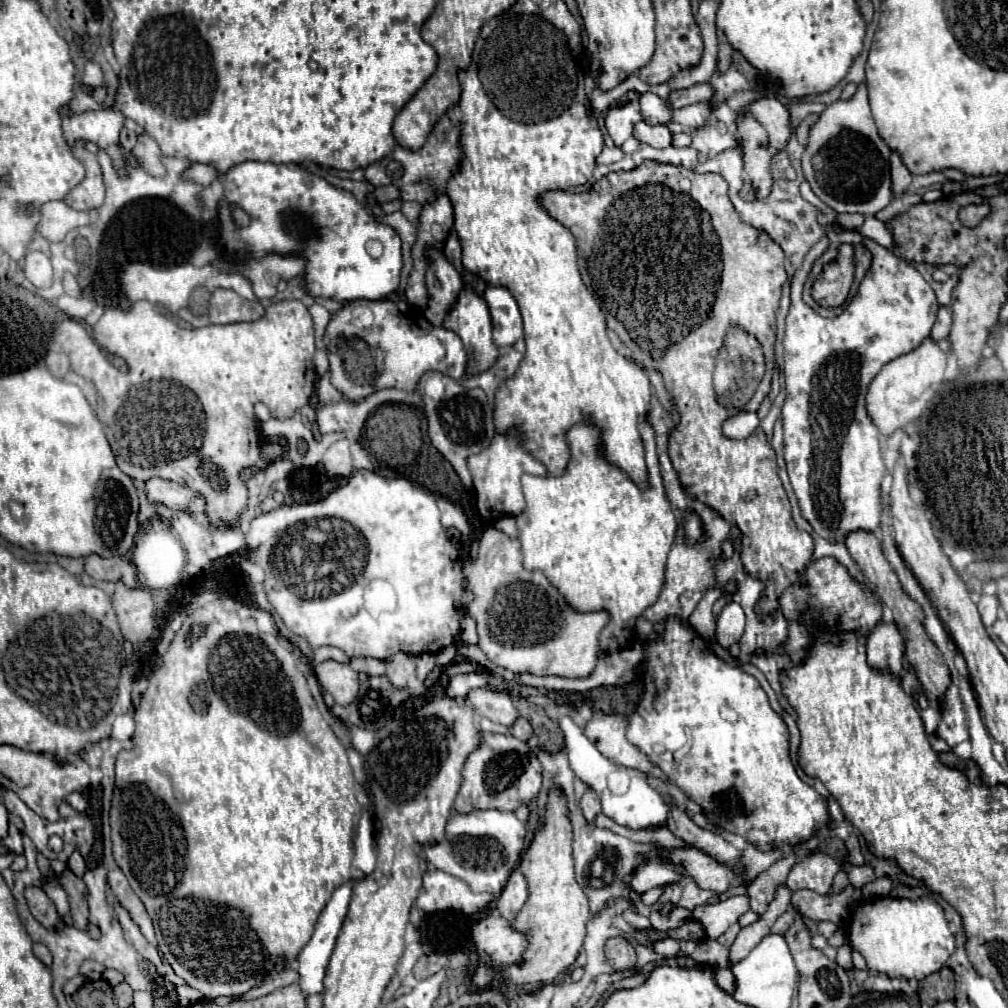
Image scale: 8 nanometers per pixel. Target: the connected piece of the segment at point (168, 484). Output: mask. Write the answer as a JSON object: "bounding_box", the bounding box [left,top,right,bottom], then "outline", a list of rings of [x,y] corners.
{"bounding_box":[144,477,204,513],"outline":[[[154,477],[144,483],[144,493],[146,493],[148,501],[162,503],[174,511],[180,511],[180,509],[184,511],[190,507],[194,507],[194,511],[200,511],[200,513],[204,511],[204,499],[196,491],[190,491],[172,481]]]}

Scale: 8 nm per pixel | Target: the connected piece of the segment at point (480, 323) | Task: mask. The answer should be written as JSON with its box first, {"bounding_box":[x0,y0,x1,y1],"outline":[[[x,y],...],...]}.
{"bounding_box":[442,285,500,367],"outline":[[[470,285],[462,287],[462,293],[458,293],[454,309],[446,313],[442,325],[444,329],[458,333],[458,337],[464,341],[464,345],[472,351],[472,355],[478,361],[488,361],[490,367],[498,359],[500,351],[492,343],[492,321],[488,305],[484,297],[480,297]]]}

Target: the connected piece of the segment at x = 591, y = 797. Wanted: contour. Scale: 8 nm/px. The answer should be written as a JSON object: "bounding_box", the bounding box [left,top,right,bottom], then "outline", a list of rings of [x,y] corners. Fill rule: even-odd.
{"bounding_box":[580,789,600,821],"outline":[[[588,789],[588,791],[582,795],[580,807],[582,807],[584,817],[590,819],[590,821],[600,813],[600,799],[598,799],[598,795],[594,793],[594,789]]]}

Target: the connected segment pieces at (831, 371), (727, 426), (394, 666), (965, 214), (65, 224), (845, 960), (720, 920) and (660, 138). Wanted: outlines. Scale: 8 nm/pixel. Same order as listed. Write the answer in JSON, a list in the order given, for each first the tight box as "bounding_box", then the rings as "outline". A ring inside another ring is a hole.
[{"bounding_box":[782,237,938,541],"outline":[[[822,237],[804,257],[802,269],[792,277],[792,303],[786,317],[784,337],[784,379],[786,379],[786,403],[782,407],[784,423],[784,459],[792,489],[798,497],[804,519],[814,527],[818,535],[828,541],[842,541],[850,531],[878,531],[880,525],[880,483],[884,477],[884,463],[880,457],[878,429],[866,413],[866,393],[876,373],[894,357],[912,351],[930,335],[936,321],[938,301],[932,287],[924,277],[890,249],[878,245],[872,239],[864,239],[864,247],[872,253],[872,267],[862,279],[858,293],[848,303],[842,315],[834,319],[820,317],[802,301],[802,287],[810,275],[814,261],[828,249],[830,241]]]},{"bounding_box":[722,411,760,439],"outline":[[[742,411],[742,413],[726,419],[722,429],[724,429],[724,435],[730,437],[730,439],[746,439],[748,435],[754,433],[758,423],[760,423],[760,419],[758,419],[756,413]]]},{"bounding_box":[386,653,416,687],"outline":[[[396,653],[394,657],[386,659],[386,677],[396,685],[396,687],[406,687],[408,677],[416,673],[416,663],[412,655],[406,653]]]},{"bounding_box":[960,205,988,227],"outline":[[[968,205],[960,211],[960,221],[966,227],[976,227],[988,215],[988,211],[988,205]]]},{"bounding_box":[38,201,88,241],"outline":[[[52,201],[42,207],[42,221],[38,225],[38,233],[48,241],[62,241],[68,231],[86,227],[88,223],[88,213],[74,211],[64,201]]]},{"bounding_box":[836,945,852,969],"outline":[[[842,945],[838,947],[836,962],[838,965],[842,965],[842,969],[852,969],[852,949],[850,945]]]},{"bounding_box":[692,897,748,939],"outline":[[[728,897],[726,901],[720,901],[716,905],[700,905],[692,911],[694,919],[702,923],[706,935],[710,939],[718,939],[724,935],[730,925],[734,925],[746,911],[748,911],[748,897]]]},{"bounding_box":[634,121,672,149],"outline":[[[644,121],[636,123],[634,125],[634,137],[640,141],[640,143],[646,143],[654,149],[664,149],[664,147],[670,147],[670,141],[672,141],[672,133],[668,131],[666,125],[646,125]]]}]

